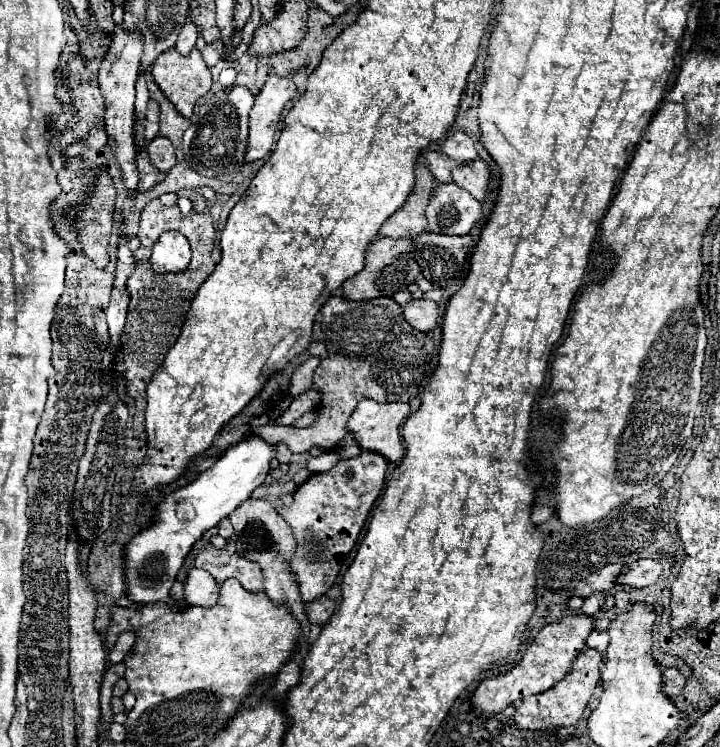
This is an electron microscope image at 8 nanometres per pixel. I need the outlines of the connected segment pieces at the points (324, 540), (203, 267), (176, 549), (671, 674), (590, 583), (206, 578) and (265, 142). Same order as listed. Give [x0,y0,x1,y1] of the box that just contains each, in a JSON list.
[[277,452,387,602],[121,200,217,416],[127,434,277,602],[663,668,687,698],[573,564,625,598],[185,568,219,606],[245,76,297,162]]

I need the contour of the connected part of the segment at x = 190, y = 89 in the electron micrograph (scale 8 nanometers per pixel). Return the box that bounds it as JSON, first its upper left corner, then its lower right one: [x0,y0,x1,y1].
[153,48,211,118]

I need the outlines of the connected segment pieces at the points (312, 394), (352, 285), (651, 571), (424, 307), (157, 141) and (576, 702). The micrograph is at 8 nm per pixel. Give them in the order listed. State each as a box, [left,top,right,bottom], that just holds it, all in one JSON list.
[[277,390,321,424],[343,236,421,300],[621,560,663,588],[403,300,439,332],[147,136,175,172],[513,648,601,730]]

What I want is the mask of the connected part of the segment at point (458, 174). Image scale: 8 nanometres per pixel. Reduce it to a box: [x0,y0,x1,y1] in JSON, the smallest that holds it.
[453,160,491,200]

